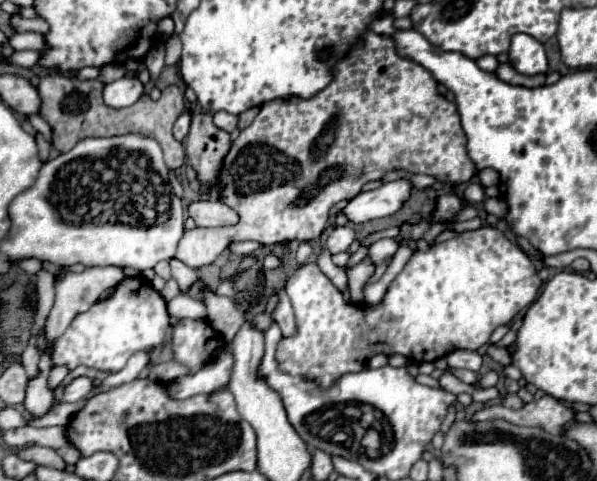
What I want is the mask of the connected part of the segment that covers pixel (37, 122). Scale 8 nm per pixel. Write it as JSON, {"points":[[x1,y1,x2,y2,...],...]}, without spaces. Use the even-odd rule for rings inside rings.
{"points":[[30,115,28,121,32,123,32,127,34,127,38,133,42,133,42,135,50,141,50,127,48,127,48,123,46,123,40,115]]}

